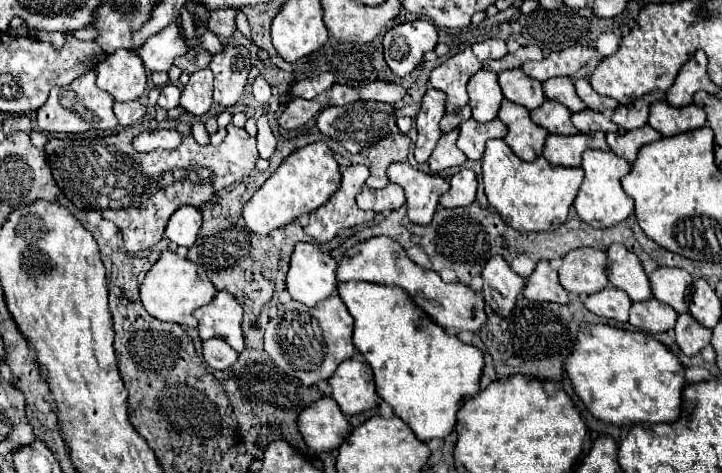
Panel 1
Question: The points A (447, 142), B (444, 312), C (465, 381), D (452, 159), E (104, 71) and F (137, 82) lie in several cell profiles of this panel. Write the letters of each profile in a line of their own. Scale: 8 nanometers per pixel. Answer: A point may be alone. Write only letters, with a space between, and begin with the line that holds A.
A D
B
C
E F

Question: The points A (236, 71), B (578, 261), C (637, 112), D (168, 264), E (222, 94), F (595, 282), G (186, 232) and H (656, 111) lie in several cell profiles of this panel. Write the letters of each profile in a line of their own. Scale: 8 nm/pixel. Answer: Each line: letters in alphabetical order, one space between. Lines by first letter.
A E
B F
C
D
G
H

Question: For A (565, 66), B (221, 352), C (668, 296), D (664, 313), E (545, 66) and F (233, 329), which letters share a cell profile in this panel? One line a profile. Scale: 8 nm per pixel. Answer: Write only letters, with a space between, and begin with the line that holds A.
A E
B
C
D
F

